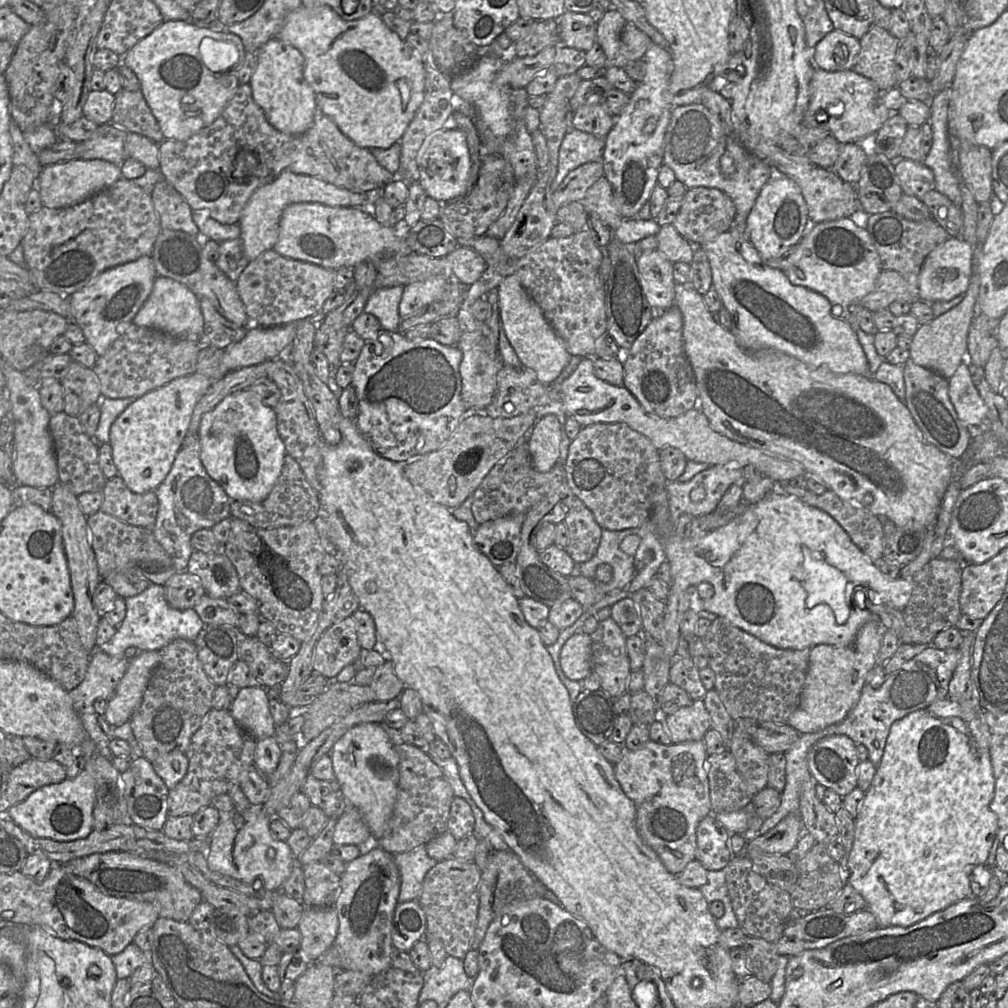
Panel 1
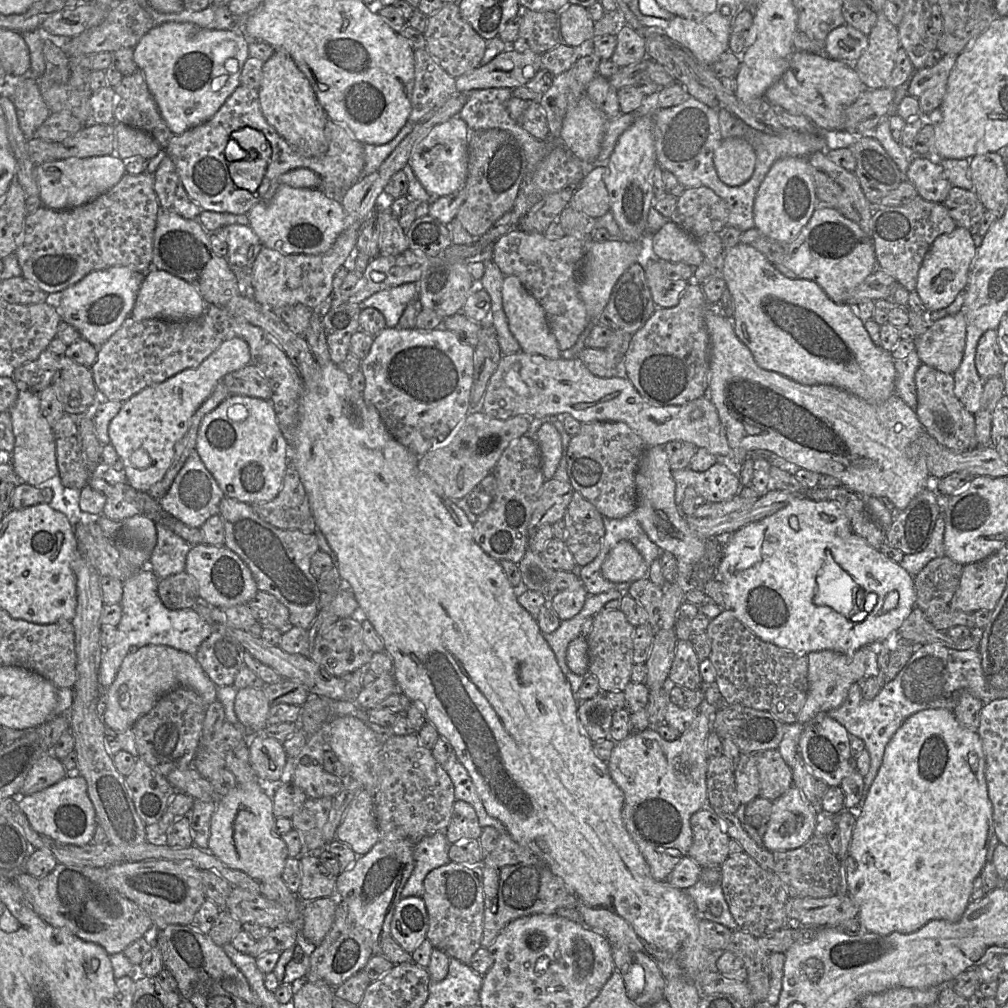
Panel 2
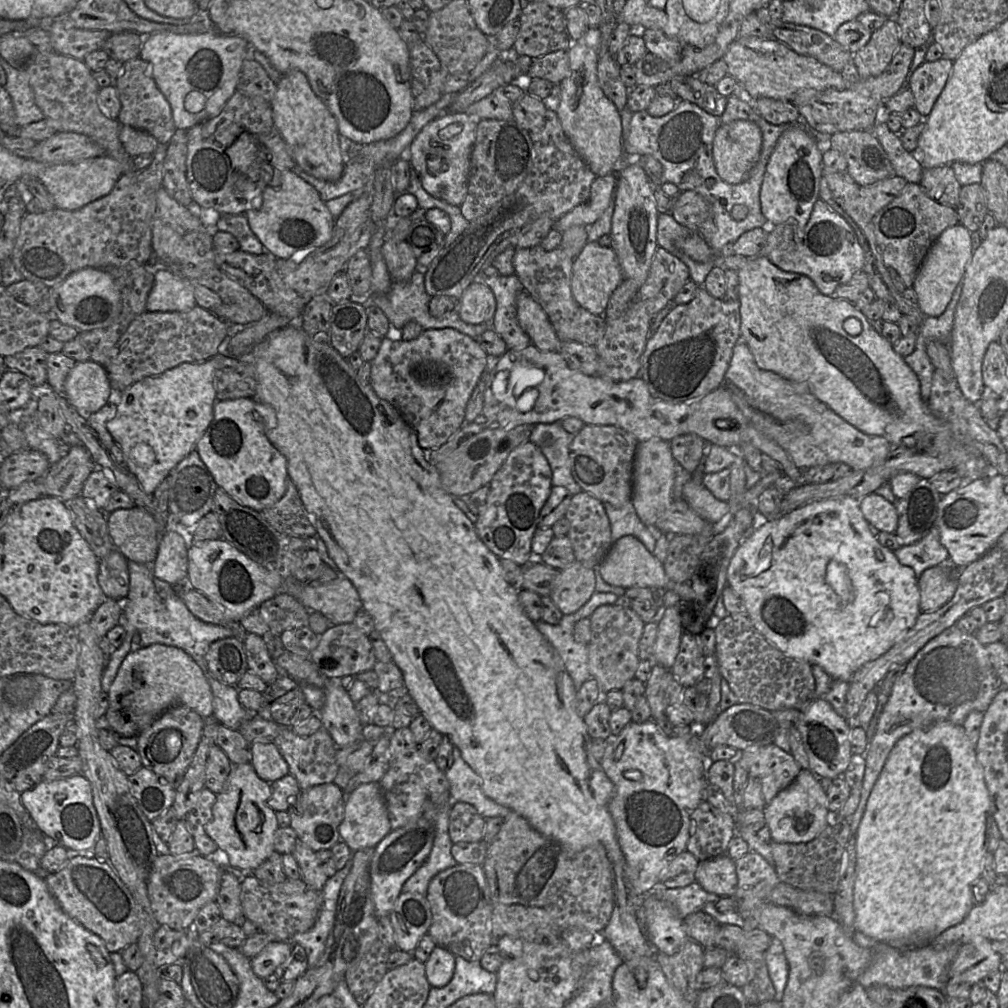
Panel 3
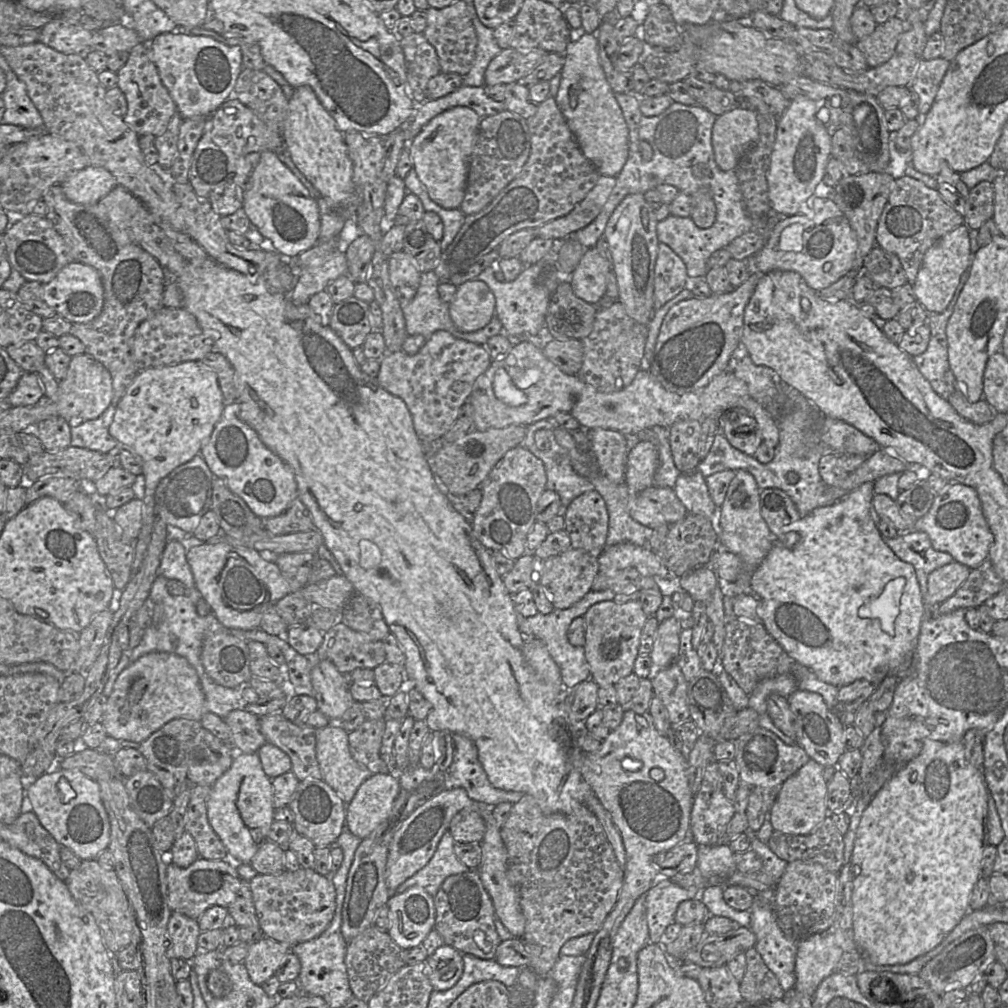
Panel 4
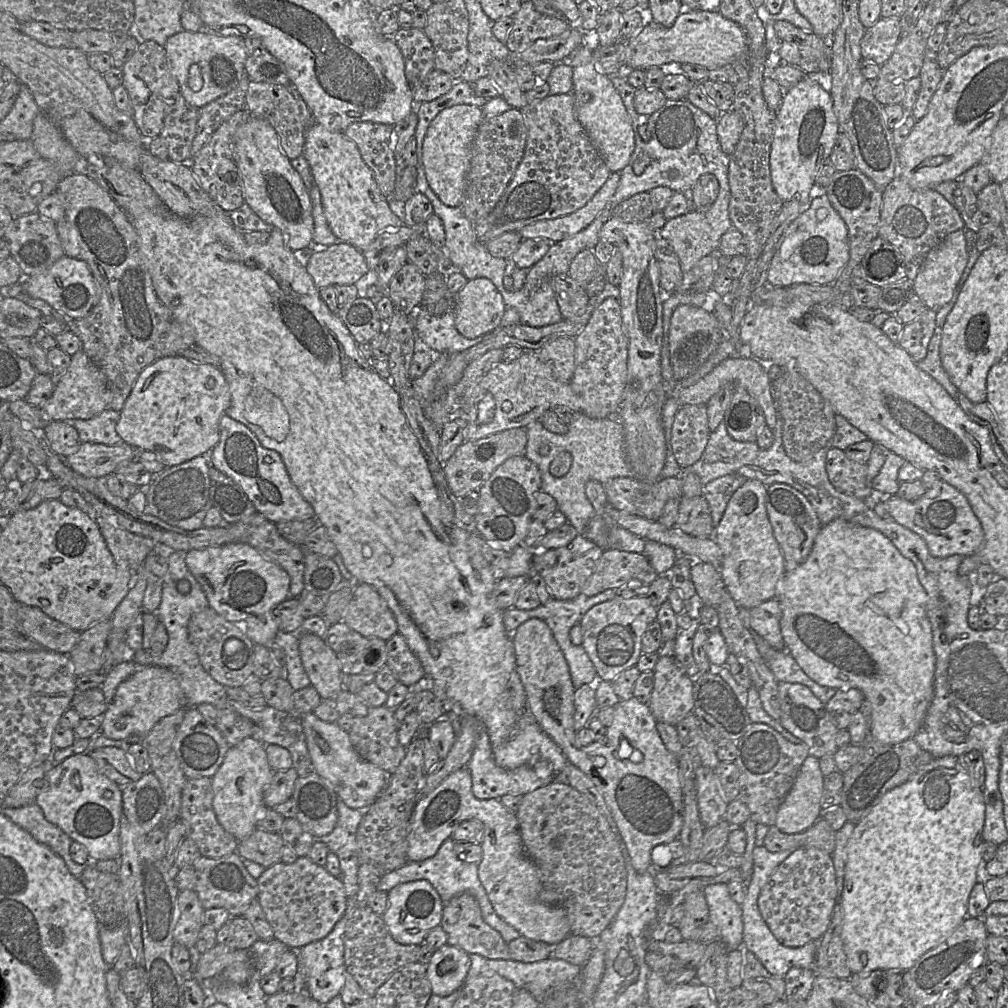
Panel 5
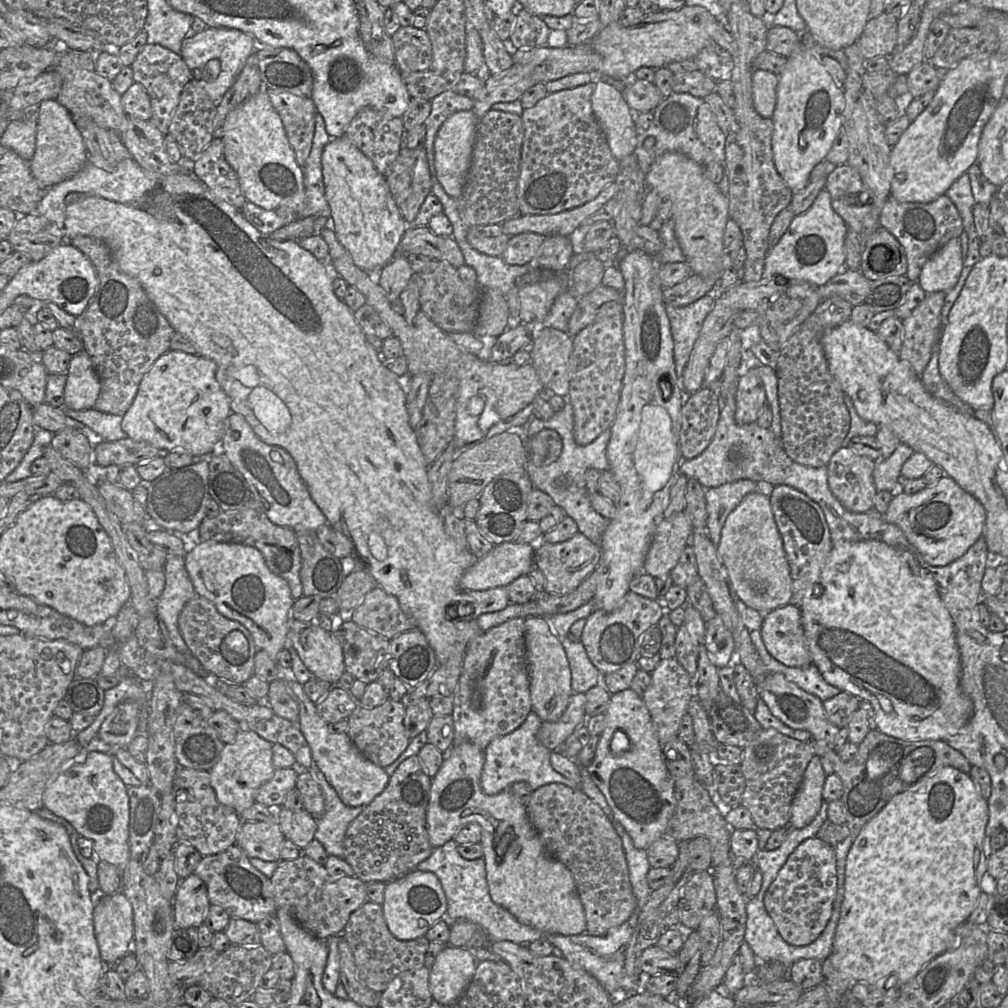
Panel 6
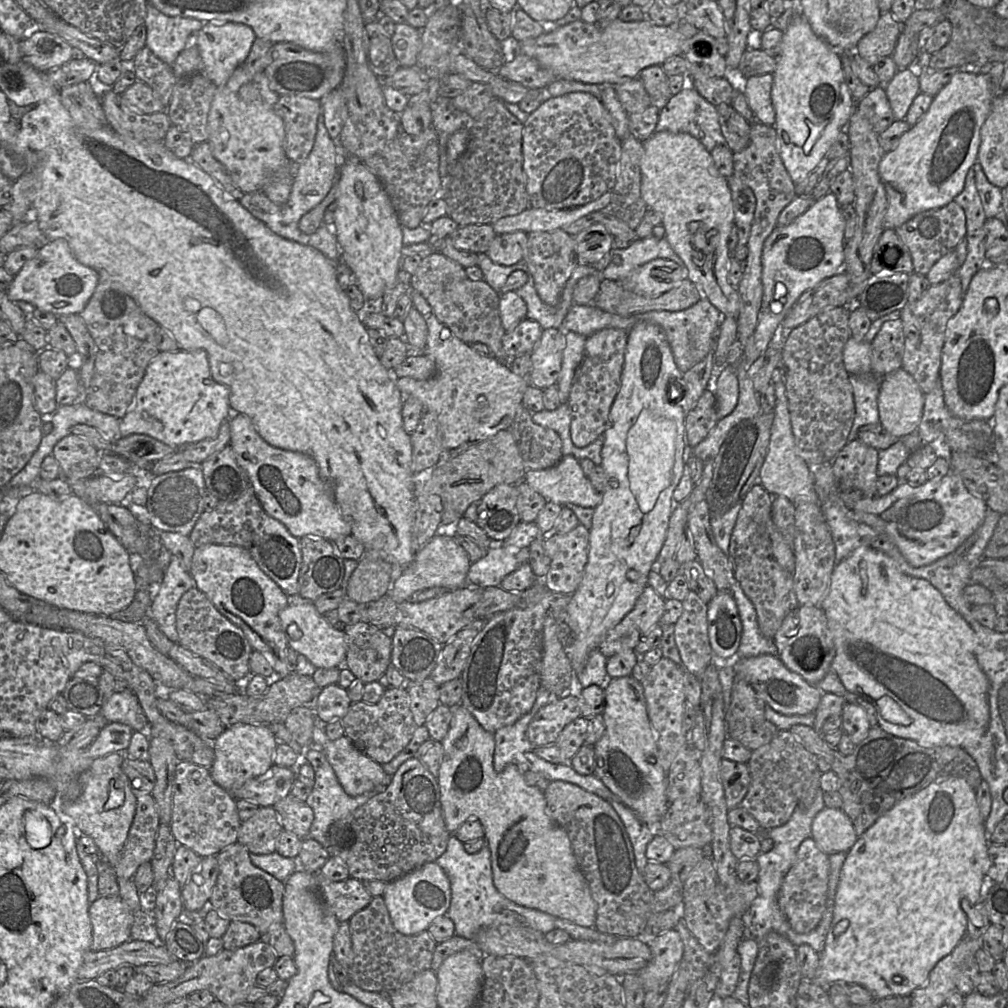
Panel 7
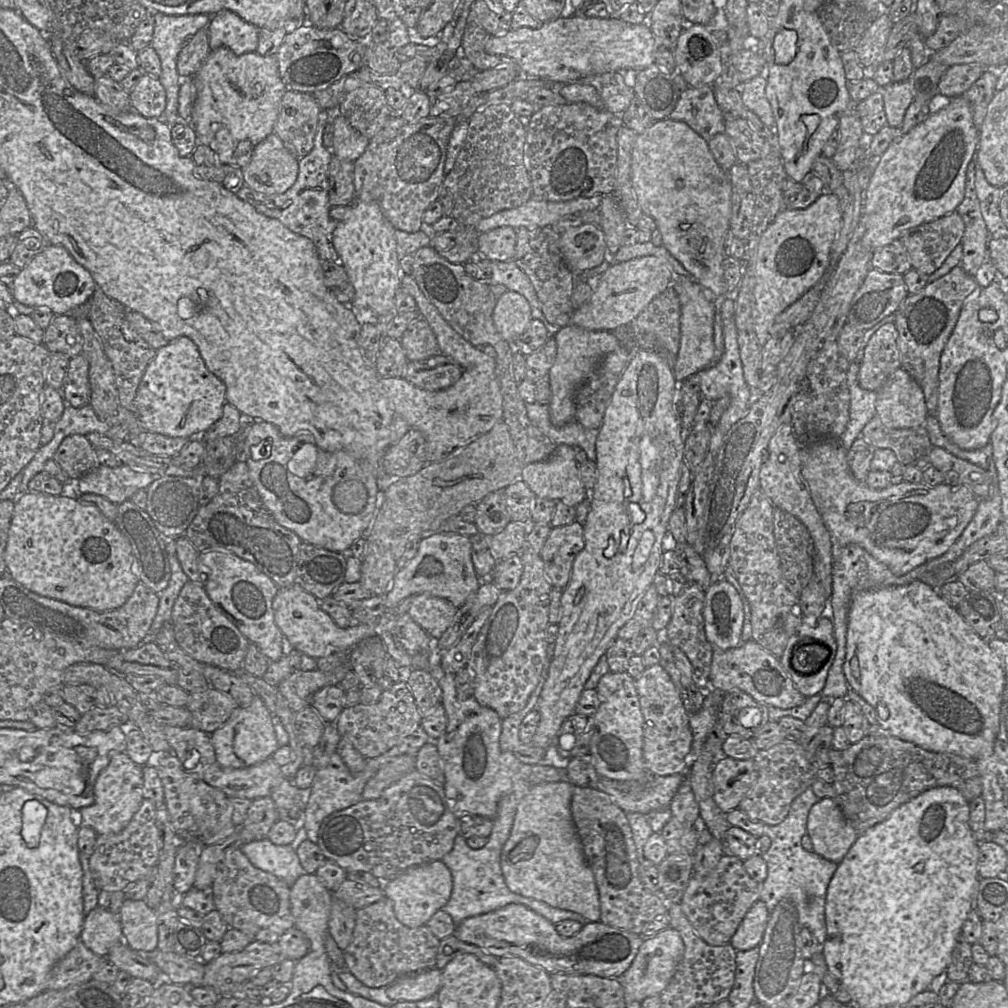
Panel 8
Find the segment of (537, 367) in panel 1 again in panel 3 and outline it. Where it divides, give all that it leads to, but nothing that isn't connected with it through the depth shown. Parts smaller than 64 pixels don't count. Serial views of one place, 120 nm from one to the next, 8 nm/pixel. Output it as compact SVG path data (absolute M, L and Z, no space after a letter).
M525 291L516 296L517 319L529 336L531 343L540 351L558 351L560 341L541 306Z

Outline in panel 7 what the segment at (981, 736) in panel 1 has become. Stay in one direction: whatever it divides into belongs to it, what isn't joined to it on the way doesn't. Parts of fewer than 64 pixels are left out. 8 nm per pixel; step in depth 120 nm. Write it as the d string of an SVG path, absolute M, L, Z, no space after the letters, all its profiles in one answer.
M938 778L926 788L899 801L858 837L855 844L847 852L840 871L832 923L826 937L824 950L820 954L820 962L813 982L823 988L834 982L844 982L847 985L859 984L866 988L875 1000L895 996L910 996L915 989L922 987L927 982L935 965L949 955L966 936L967 913L980 899L985 899L989 891L989 886L983 883L988 865L988 846L989 835L986 833L985 820L981 816L977 803L976 790L963 778Z

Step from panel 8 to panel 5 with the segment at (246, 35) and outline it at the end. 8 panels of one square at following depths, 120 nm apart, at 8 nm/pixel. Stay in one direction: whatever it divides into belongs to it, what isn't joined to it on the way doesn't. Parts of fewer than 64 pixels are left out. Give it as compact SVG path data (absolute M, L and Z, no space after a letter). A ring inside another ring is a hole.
M182 30L169 37L163 47L170 72L179 84L181 96L194 108L201 109L226 95L236 87L239 80L245 75L247 52L242 37ZM192 65L199 67L203 79L203 86L198 92L193 91L188 84L189 69Z

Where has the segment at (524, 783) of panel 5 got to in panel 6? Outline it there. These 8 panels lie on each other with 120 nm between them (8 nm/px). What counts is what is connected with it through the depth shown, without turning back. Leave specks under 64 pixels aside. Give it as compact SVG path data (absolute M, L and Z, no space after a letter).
M531 711L516 730L495 737L487 745L484 750L485 762L480 777L480 786L486 795L495 795L508 790L513 783L519 781L527 782L532 790L549 783L561 783L573 789L580 789L579 785L559 774L551 766L551 751L537 739L541 723L542 721L537 714Z

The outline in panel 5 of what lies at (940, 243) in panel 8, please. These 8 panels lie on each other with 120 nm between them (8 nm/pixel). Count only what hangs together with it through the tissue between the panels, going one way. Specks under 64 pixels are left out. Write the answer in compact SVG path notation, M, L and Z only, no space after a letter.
M898 177L883 189L878 236L900 252L906 270L906 279L910 281L916 278L930 250L947 235L964 228L964 221L957 209L933 189L913 189L903 178Z

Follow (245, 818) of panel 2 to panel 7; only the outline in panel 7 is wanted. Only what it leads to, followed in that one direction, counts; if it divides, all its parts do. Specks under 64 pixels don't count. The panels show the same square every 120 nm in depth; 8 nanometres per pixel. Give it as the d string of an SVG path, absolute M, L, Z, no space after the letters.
M234 724L213 741L215 760L210 769L211 777L221 788L233 792L247 780L262 776L270 769L279 743L269 725Z

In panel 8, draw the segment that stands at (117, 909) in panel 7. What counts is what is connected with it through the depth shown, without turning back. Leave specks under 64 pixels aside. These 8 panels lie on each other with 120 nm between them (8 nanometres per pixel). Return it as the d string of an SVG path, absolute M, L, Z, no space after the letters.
M96 906L84 918L80 940L94 954L106 957L109 949L123 940L119 914Z

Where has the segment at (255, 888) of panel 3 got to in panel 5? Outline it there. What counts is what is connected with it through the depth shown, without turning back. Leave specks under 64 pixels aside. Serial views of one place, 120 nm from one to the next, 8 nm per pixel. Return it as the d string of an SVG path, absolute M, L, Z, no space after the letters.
M308 856L298 857L292 864L276 863L257 879L257 899L274 938L289 949L300 948L325 938L343 917L347 895L342 880L331 875L324 866L313 863Z

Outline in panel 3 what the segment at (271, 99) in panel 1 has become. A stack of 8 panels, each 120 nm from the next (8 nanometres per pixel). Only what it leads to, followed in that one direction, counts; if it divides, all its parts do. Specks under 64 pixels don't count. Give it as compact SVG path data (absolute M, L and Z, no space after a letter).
M295 69L282 75L270 105L274 125L296 166L318 179L338 180L343 174L346 156L341 150L337 121L313 92L305 74Z

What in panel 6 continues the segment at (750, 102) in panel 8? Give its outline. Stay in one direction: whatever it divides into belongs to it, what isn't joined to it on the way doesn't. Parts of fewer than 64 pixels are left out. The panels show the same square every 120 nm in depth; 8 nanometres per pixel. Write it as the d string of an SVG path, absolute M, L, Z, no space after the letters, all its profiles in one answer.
M766 71L752 73L752 99L756 112L763 118L772 119L776 107L776 92L779 76Z

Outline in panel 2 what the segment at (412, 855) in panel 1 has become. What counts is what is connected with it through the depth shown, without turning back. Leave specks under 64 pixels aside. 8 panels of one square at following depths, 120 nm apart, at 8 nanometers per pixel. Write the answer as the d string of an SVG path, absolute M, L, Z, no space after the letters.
M446 831L426 836L415 844L413 853L415 866L402 890L402 898L423 896L424 881L428 873L450 862L450 846Z

